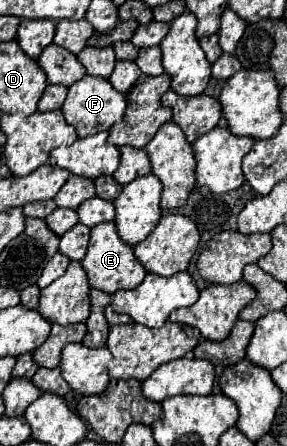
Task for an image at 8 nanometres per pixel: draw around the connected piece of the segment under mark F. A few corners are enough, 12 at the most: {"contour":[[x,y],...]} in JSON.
{"contour":[[84,76],[62,112],[78,136],[110,130],[126,96],[110,80]]}

